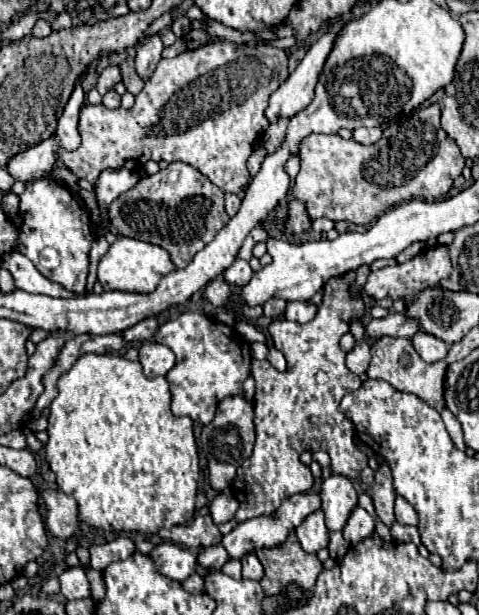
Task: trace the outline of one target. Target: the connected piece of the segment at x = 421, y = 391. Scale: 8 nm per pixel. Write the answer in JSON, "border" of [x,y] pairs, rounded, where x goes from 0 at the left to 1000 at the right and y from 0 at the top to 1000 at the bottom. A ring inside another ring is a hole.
{"border":[[[795,548],[775,561],[775,593],[770,593],[770,616],[795,616],[816,623],[829,636],[846,636],[846,639],[862,639],[871,642],[879,652],[896,655],[904,665],[925,668],[929,665],[929,649],[925,649],[925,620],[929,620],[929,603],[933,593],[942,587],[954,587],[967,580],[962,574],[962,558],[950,558],[937,567],[937,577],[916,587],[916,590],[887,590],[875,574],[862,567],[862,558],[854,551],[837,551],[837,548]]]}

